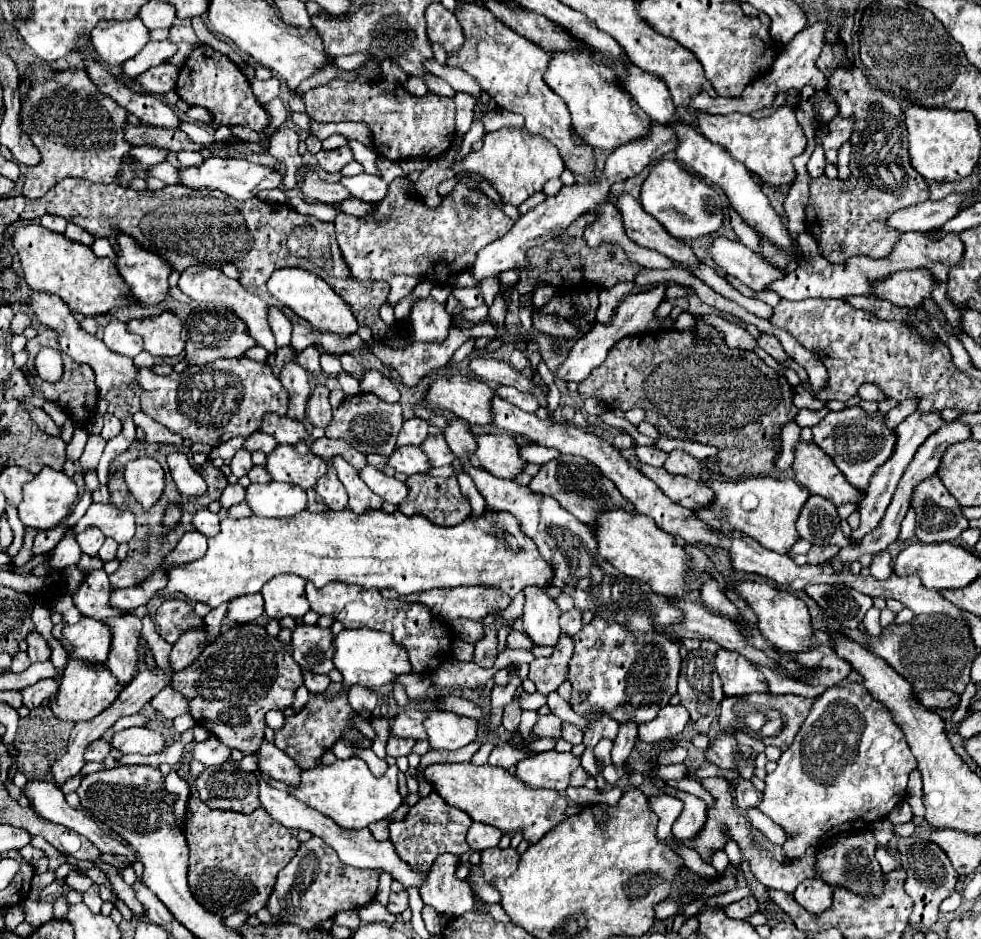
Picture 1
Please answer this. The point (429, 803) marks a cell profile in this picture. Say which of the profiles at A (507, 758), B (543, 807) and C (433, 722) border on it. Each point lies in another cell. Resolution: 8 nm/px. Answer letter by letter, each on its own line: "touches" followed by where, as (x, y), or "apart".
A: apart
B: touches (453, 806)
C: apart

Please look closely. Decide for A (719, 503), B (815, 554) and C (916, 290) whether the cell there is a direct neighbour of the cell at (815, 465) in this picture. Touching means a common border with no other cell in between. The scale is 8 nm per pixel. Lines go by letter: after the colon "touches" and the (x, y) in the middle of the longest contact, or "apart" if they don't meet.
A: touches (802, 486)
B: apart
C: apart

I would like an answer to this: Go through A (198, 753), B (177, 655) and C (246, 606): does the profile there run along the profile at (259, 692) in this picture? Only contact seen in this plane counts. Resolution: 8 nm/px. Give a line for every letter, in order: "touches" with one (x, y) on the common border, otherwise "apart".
A: touches (221, 741)
B: touches (191, 663)
C: touches (243, 622)

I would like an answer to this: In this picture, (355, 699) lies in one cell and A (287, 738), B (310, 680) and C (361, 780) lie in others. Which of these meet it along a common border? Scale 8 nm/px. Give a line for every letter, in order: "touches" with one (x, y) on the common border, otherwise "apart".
A: touches (349, 701)
B: apart
C: apart

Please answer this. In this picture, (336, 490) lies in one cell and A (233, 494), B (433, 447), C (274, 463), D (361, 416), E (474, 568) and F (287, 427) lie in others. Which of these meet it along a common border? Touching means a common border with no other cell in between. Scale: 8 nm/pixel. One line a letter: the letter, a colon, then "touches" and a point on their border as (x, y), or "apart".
A: apart
B: apart
C: touches (322, 476)
D: apart
E: touches (337, 510)
F: apart

